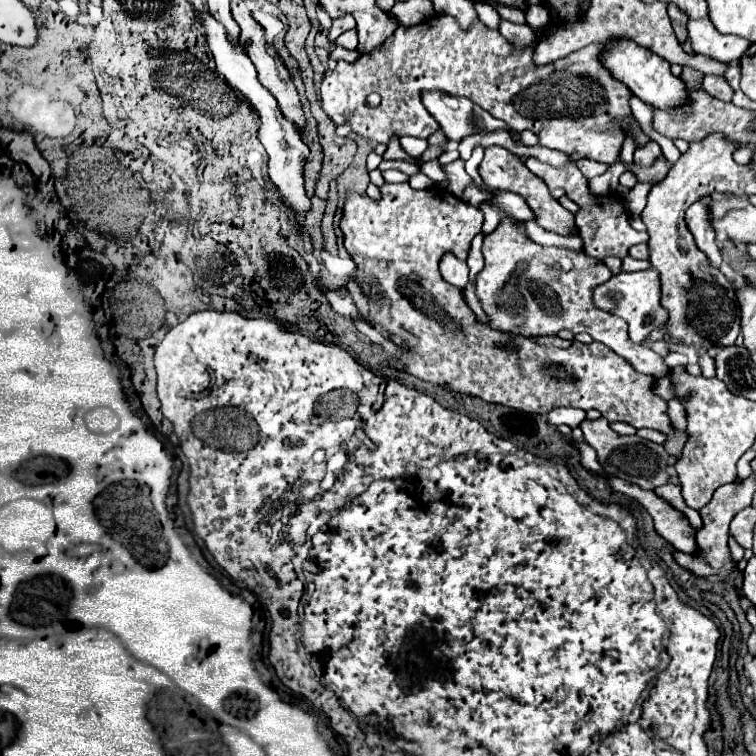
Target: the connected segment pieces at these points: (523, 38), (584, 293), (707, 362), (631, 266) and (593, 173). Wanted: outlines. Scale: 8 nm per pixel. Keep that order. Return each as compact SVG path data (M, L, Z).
M500 19L498 31L500 31L508 41L514 41L516 45L528 45L528 43L538 41L538 37L536 37L536 33L532 31L530 25L520 25L520 23L512 23L512 21Z
M502 217L496 231L484 237L482 253L486 267L476 279L476 293L490 317L488 323L492 327L532 337L556 335L562 329L568 329L574 335L588 333L594 341L608 345L620 357L628 359L636 371L652 375L656 381L670 373L670 367L660 355L628 337L624 319L600 311L594 305L592 291L612 277L610 269L602 261L596 261L584 253L578 255L556 247L542 247L530 241L524 227L520 227L518 219L512 217Z
M698 353L700 359L700 367L702 367L702 375L704 377L716 377L716 365L714 359L708 353Z
M624 257L622 261L622 271L638 271L638 269L650 269L650 261L640 261L640 259L634 259L634 257Z
M582 159L582 161L576 163L576 165L580 165L580 169L584 171L584 175L586 175L588 179L598 177L598 175L602 175L602 173L608 171L608 165L604 165L604 163L596 163L596 161L590 161L590 159Z

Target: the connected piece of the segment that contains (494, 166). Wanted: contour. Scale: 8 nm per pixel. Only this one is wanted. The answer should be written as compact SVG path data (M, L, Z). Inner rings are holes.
M492 145L492 147L486 147L484 149L484 158L479 166L479 174L486 185L494 189L506 189L506 191L512 191L512 193L518 193L522 195L528 205L534 209L536 213L536 223L542 225L546 231L554 231L558 235L578 235L578 227L574 223L574 213L566 211L558 199L554 199L544 183L544 179L536 177L522 161L518 155L514 155L512 151L504 149L504 147L498 147L498 145Z

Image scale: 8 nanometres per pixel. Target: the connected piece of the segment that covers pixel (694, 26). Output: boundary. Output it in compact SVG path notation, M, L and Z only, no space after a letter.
M710 17L694 19L688 23L688 35L692 41L692 49L698 55L708 55L712 59L720 61L732 61L740 59L744 51L750 47L750 41L736 37L736 35L722 35Z

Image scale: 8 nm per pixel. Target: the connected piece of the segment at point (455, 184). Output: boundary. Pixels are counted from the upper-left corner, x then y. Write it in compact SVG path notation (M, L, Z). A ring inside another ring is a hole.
M456 159L448 165L442 165L444 173L446 173L446 179L448 179L448 191L456 197L462 197L466 185L472 185L472 177L466 173L464 169L464 161L462 159Z

